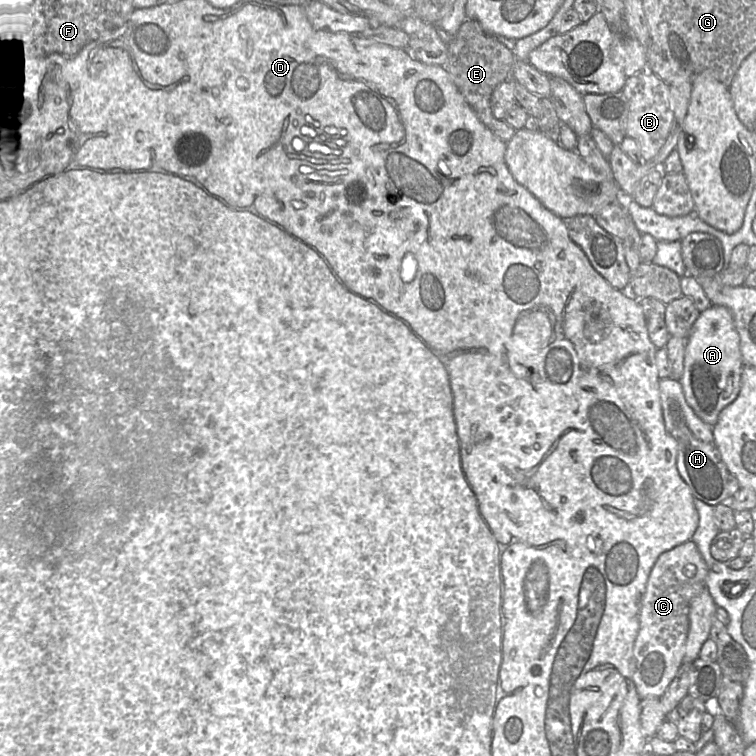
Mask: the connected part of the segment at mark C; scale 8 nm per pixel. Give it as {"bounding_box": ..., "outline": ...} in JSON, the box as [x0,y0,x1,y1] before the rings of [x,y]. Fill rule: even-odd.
{"bounding_box":[633,540,708,700],"outline":[[[692,540],[663,552],[656,560],[642,598],[640,628],[633,648],[633,682],[640,700],[661,698],[682,665],[690,603],[706,587],[707,574],[708,566]]]}

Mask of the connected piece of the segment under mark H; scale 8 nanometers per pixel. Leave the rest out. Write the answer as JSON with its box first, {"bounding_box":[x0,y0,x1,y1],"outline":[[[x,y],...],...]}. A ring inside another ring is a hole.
{"bounding_box":[659,378,730,507],"outline":[[[659,378],[659,391],[665,428],[677,447],[677,470],[693,498],[713,507],[726,502],[730,497],[727,489],[729,471],[714,440],[713,426],[699,418],[688,405],[679,380]]]}

